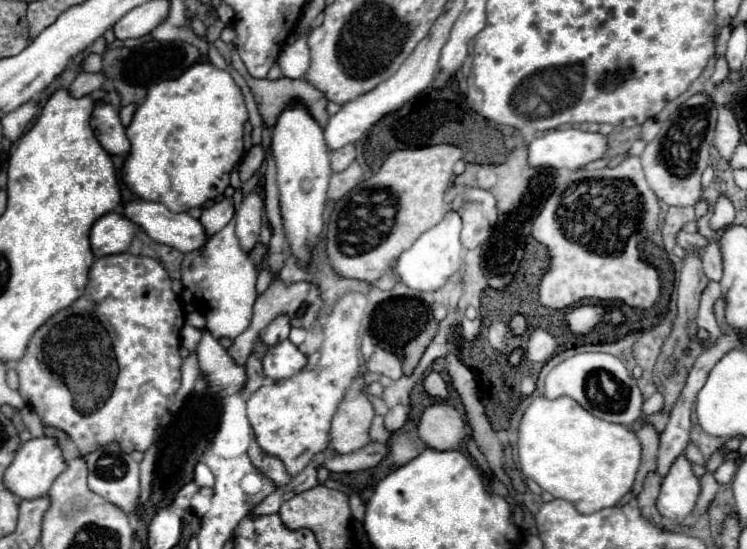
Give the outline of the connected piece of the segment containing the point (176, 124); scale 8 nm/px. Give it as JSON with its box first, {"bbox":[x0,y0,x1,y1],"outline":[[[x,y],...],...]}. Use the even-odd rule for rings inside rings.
{"bbox":[91,62,247,212],"outline":[[[197,62],[194,65],[195,66],[191,66],[185,74],[181,74],[181,76],[173,78],[173,80],[163,80],[163,82],[159,82],[159,84],[155,84],[155,86],[151,86],[151,88],[147,90],[147,96],[145,96],[143,104],[137,106],[137,110],[135,110],[135,114],[133,114],[133,120],[131,120],[131,124],[129,124],[129,128],[127,128],[127,136],[125,136],[125,128],[123,128],[121,120],[119,120],[119,112],[117,112],[111,104],[107,104],[107,102],[103,102],[103,100],[95,102],[95,110],[93,110],[93,116],[91,116],[93,132],[95,132],[97,140],[99,140],[99,144],[101,144],[109,154],[127,154],[127,152],[129,152],[127,158],[125,158],[125,164],[123,164],[123,176],[121,176],[121,178],[123,178],[123,184],[125,184],[135,196],[139,196],[139,198],[143,198],[143,200],[161,202],[161,204],[165,204],[171,212],[187,212],[189,208],[201,206],[203,202],[215,200],[217,196],[221,196],[221,194],[225,192],[225,188],[229,186],[229,174],[231,174],[235,162],[237,162],[237,160],[241,158],[241,154],[243,154],[243,124],[247,122],[247,108],[245,108],[245,102],[243,102],[241,88],[235,84],[235,80],[231,78],[231,74],[229,74],[227,70],[221,70],[221,68],[213,66],[211,62]]]}

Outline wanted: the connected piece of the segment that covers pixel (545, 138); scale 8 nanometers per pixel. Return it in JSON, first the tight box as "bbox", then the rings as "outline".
{"bbox":[527,128,605,170],"outline":[[[579,128],[549,130],[527,144],[529,164],[535,168],[579,170],[589,162],[603,158],[605,136],[583,132]]]}

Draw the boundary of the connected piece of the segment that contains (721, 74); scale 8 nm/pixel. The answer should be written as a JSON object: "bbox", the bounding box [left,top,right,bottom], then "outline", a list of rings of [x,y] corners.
{"bbox":[711,56,729,86],"outline":[[[721,56],[721,58],[717,60],[715,72],[713,72],[713,76],[711,76],[711,82],[713,82],[713,86],[715,86],[715,84],[721,84],[721,82],[723,82],[727,76],[729,76],[729,66],[727,66],[727,60]]]}

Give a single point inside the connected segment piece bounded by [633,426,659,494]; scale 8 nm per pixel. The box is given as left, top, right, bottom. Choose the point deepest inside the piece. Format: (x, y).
(649, 437)

